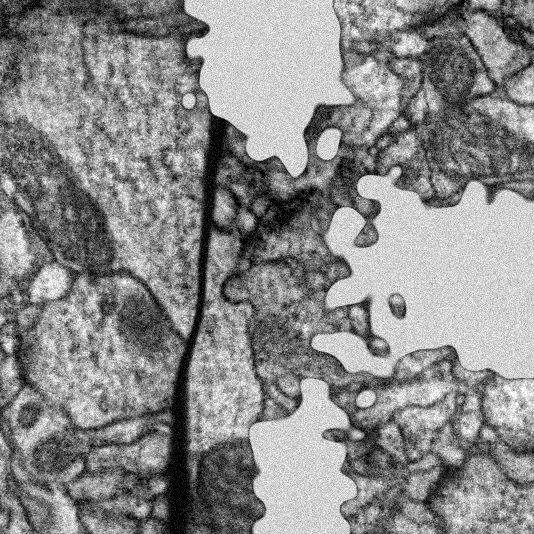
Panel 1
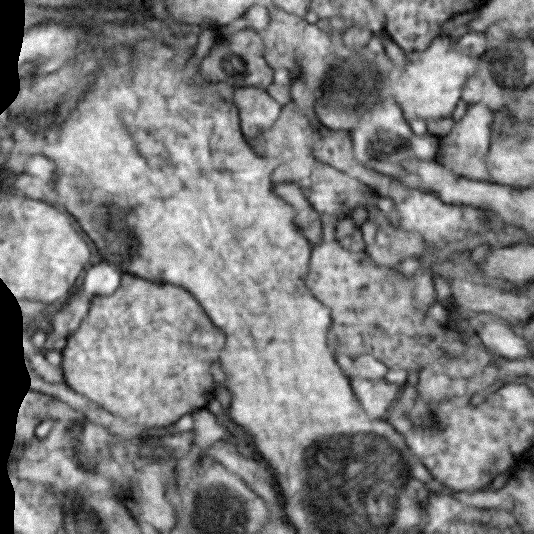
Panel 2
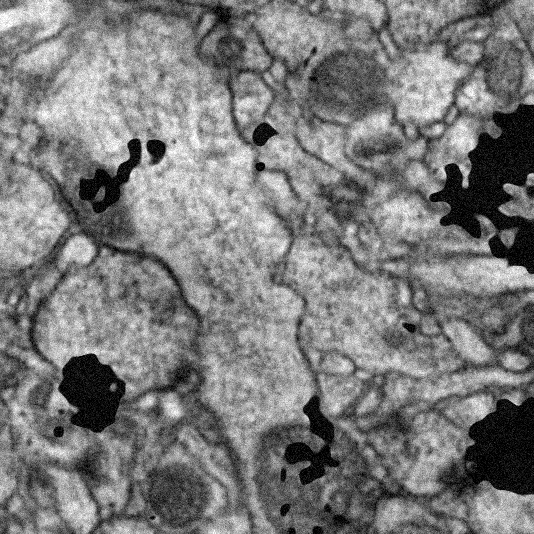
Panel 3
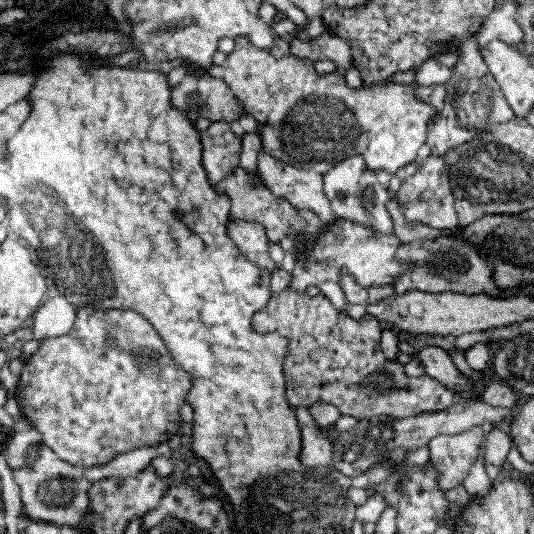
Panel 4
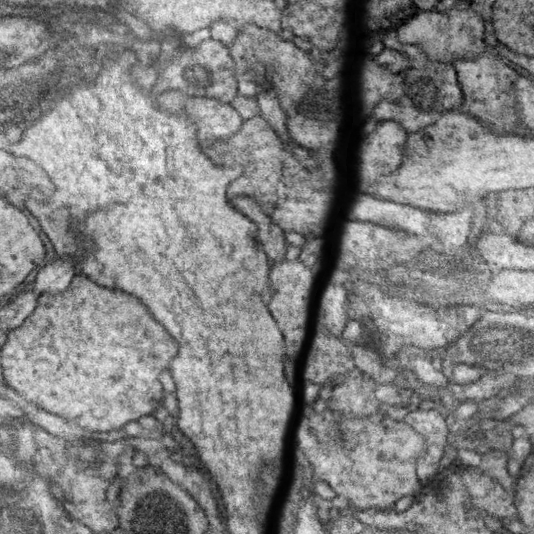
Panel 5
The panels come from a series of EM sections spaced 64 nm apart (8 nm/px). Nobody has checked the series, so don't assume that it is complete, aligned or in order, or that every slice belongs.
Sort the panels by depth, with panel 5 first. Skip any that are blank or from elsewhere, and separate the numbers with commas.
5, 2, 3, 4, 1

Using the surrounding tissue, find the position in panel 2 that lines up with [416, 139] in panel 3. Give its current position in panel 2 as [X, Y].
[426, 138]

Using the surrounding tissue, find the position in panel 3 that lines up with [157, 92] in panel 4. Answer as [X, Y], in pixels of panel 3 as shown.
[190, 36]

